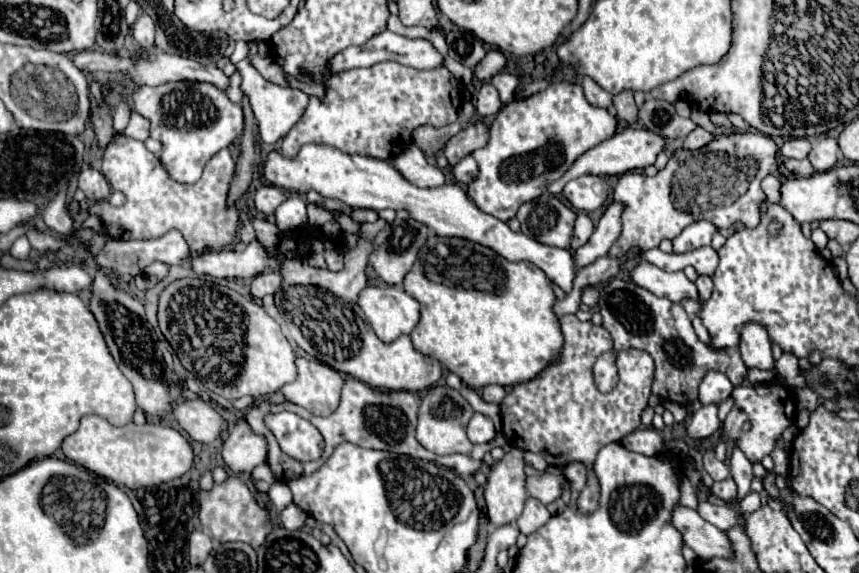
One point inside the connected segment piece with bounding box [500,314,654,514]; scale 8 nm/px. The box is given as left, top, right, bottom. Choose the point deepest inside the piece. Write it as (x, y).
(559, 413)

